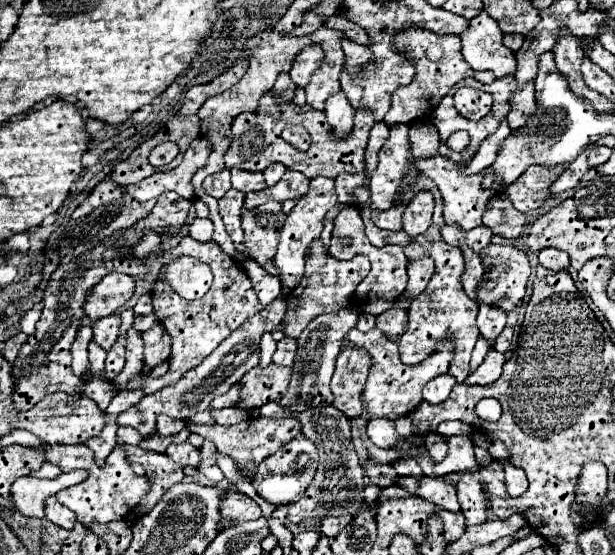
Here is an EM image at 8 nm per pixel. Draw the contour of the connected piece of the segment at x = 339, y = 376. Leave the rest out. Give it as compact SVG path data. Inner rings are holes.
M356 345L342 347L336 359L336 371L330 381L334 395L334 407L340 409L346 417L358 417L362 413L360 393L368 379L372 367L372 357L368 351Z

